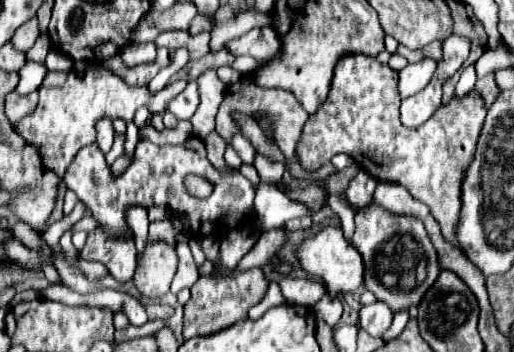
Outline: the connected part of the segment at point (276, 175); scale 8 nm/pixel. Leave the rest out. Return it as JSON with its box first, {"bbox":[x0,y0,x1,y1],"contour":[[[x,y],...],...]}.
{"bbox":[255,153,285,185],"contour":[[[257,153],[255,169],[259,171],[261,181],[265,181],[265,183],[273,183],[273,185],[279,185],[281,177],[283,177],[283,171],[285,171],[285,165],[283,165],[283,163],[271,163],[269,159],[265,159],[263,155]]]}

